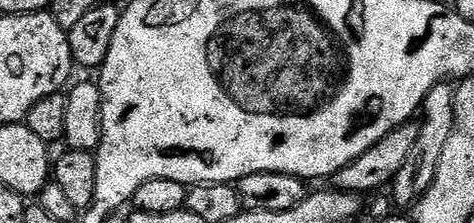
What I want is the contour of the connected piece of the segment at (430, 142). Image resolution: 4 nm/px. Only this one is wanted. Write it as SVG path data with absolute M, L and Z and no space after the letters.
M444 82L433 86L433 90L429 90L429 94L425 94L421 109L423 120L418 121L417 142L413 146L413 151L409 153L405 166L401 166L397 178L389 185L389 192L395 195L397 203L413 206L427 193L429 186L433 186L433 178L437 178L437 166L441 162L441 154L445 154L445 146L449 146L449 138L453 134L455 90L454 83Z

